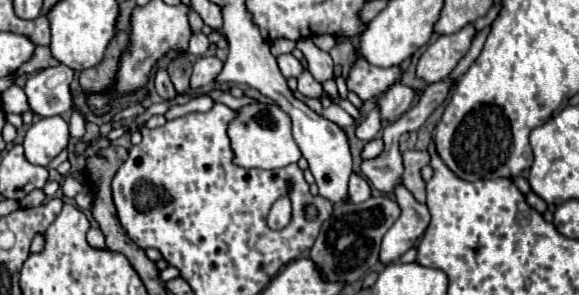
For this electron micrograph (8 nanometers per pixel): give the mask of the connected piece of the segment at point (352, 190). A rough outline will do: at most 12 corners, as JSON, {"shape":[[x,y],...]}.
{"shape":[[352,173],[348,201],[362,203],[370,197],[364,177]]}

